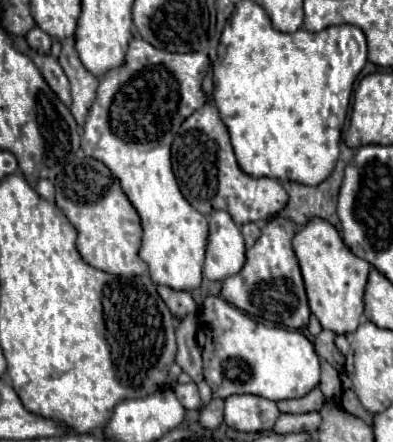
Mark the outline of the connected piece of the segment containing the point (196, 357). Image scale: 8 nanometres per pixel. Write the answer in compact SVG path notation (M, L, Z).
M191 313L177 327L177 365L195 381L203 381L201 371L201 349L195 343L197 331L197 315Z

